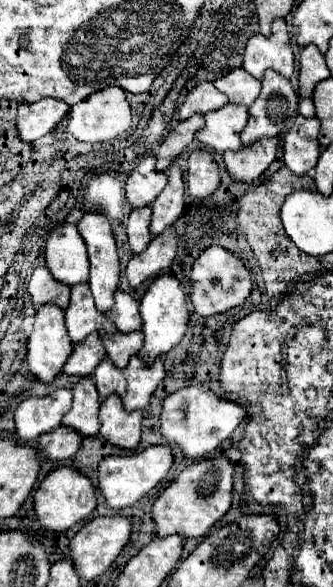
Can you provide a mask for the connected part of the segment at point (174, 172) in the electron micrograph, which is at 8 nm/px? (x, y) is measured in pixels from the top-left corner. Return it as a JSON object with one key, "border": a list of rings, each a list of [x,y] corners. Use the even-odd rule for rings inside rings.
{"border":[[[174,163],[174,165],[170,165],[170,169],[166,169],[166,173],[168,173],[168,183],[166,183],[164,191],[152,203],[152,211],[154,211],[152,225],[150,225],[152,235],[160,235],[166,227],[174,225],[176,219],[180,217],[182,209],[184,209],[182,171]]]}

